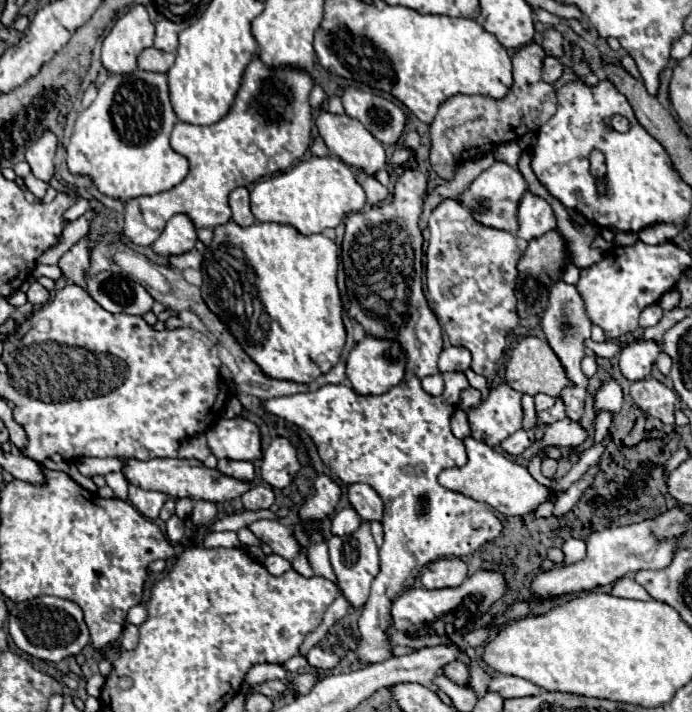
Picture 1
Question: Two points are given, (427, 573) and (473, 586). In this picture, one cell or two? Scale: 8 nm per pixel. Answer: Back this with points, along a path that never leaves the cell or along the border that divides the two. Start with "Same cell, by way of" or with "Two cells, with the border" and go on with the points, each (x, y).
Two cells, with the border (423, 587), (427, 588), (427, 590), (457, 587), (460, 586), (468, 578), (468, 575), (470, 573)

